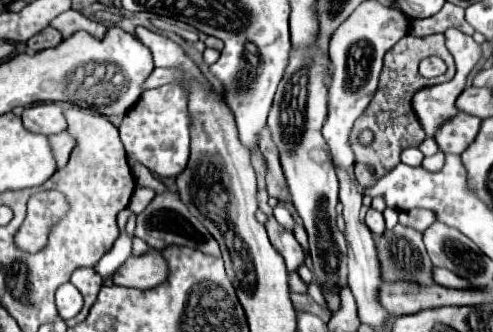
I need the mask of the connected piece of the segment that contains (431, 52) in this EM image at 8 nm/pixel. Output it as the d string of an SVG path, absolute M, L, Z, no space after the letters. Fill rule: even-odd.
M407 34L405 38L401 38L397 42L397 46L393 46L393 50L389 50L385 54L377 94L373 96L373 102L369 104L365 114L361 118L357 118L357 122L353 124L353 130L349 134L349 144L351 144L351 150L355 154L355 180L363 188L371 188L381 176L391 172L399 164L399 154L405 148L419 146L425 140L425 132L421 130L421 124L419 124L419 120L417 120L417 116L411 108L413 94L417 90L425 88L425 86L451 80L453 76L455 76L455 62L453 62L453 56L449 54L449 50L445 48L445 36L443 34L431 34L431 36L425 36L425 38L415 38L415 36ZM427 56L439 56L447 64L447 72L443 76L437 76L437 78L423 78L417 72L417 66ZM363 128L369 128L375 134L375 140L373 140L371 146L361 146L357 142L357 134ZM369 166L375 168L373 176L367 170Z

